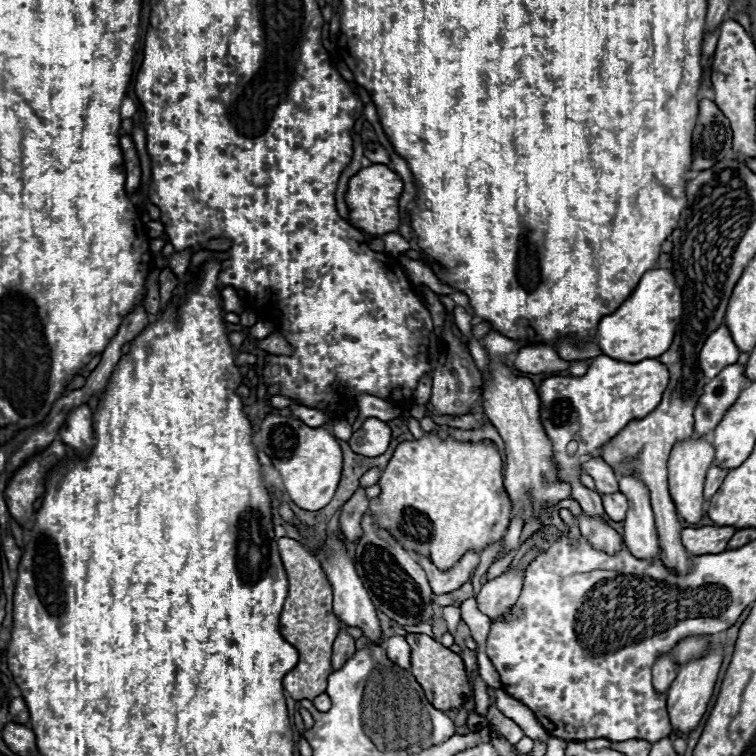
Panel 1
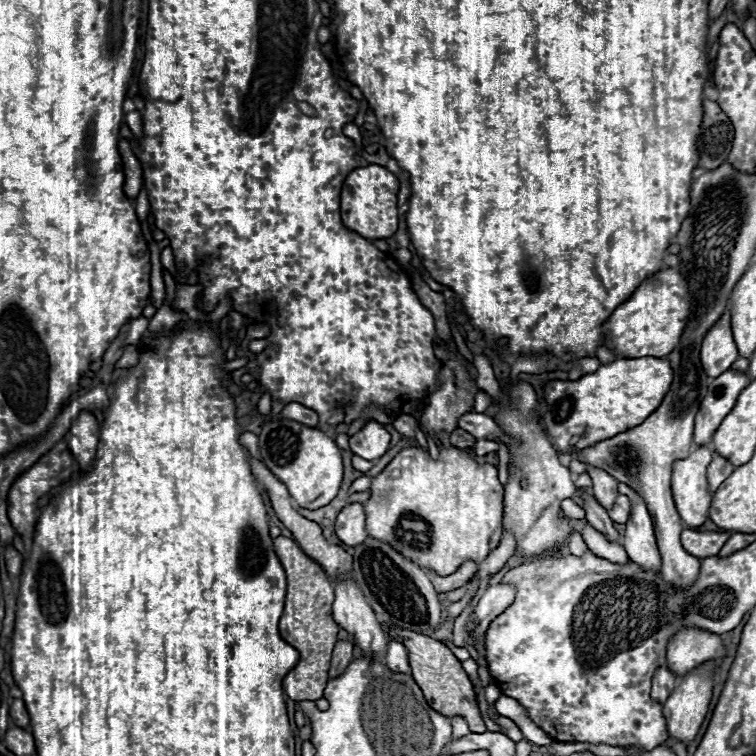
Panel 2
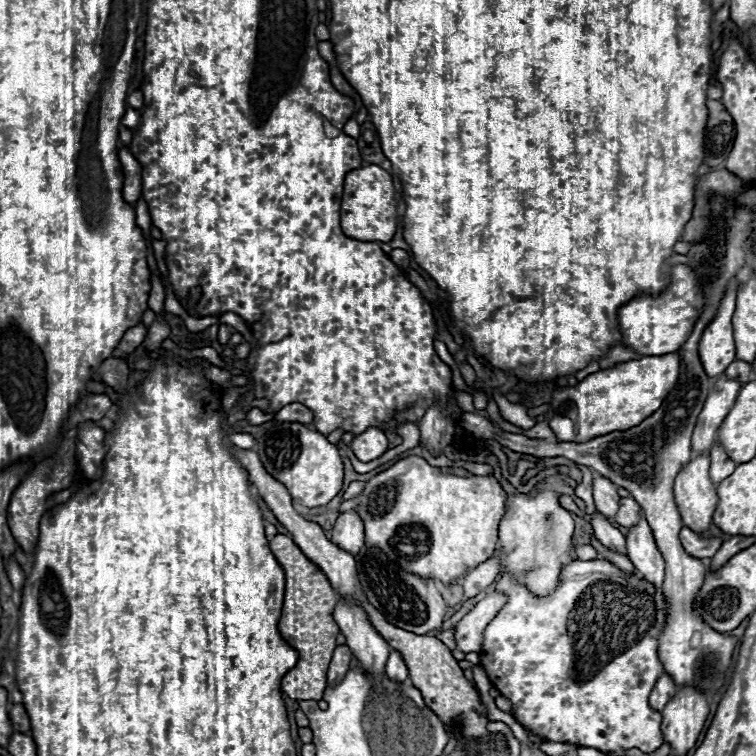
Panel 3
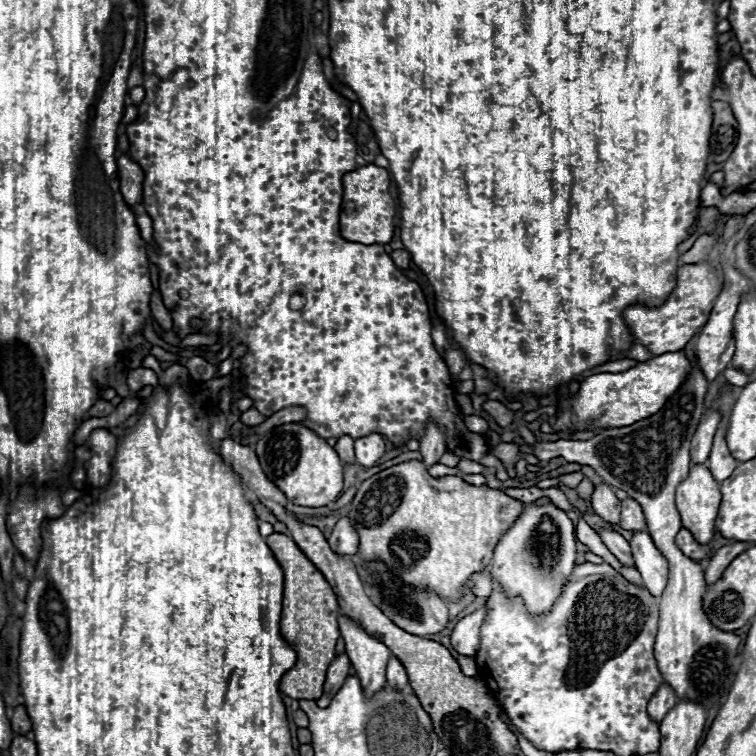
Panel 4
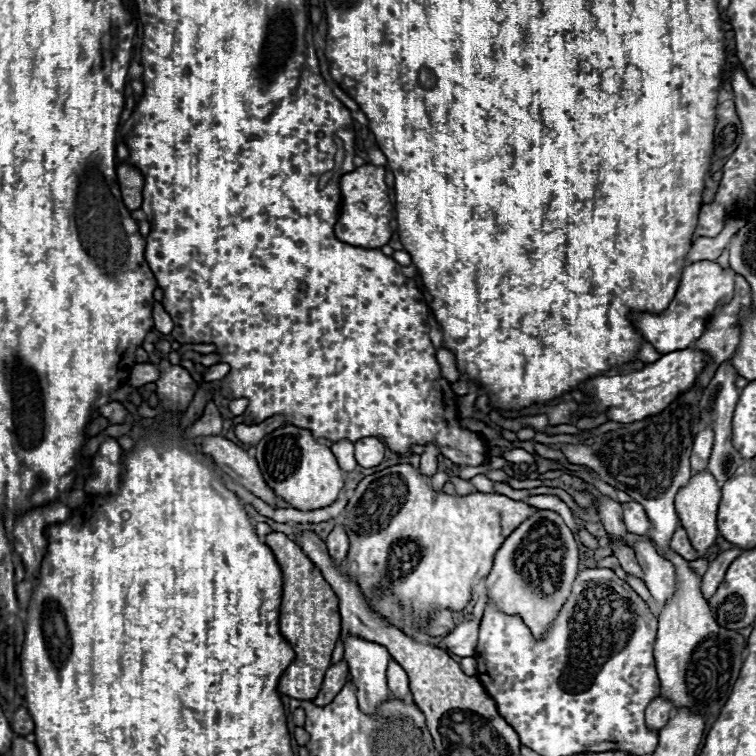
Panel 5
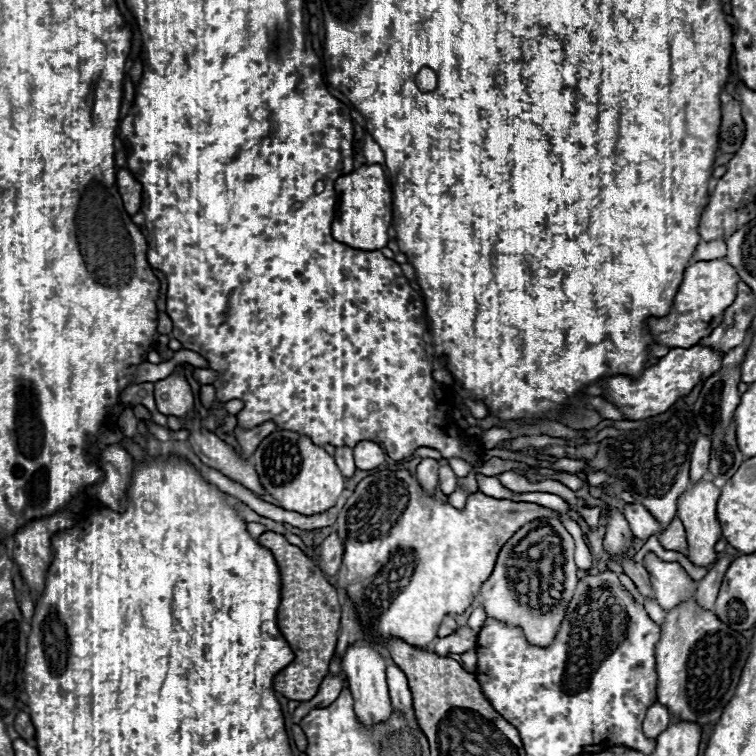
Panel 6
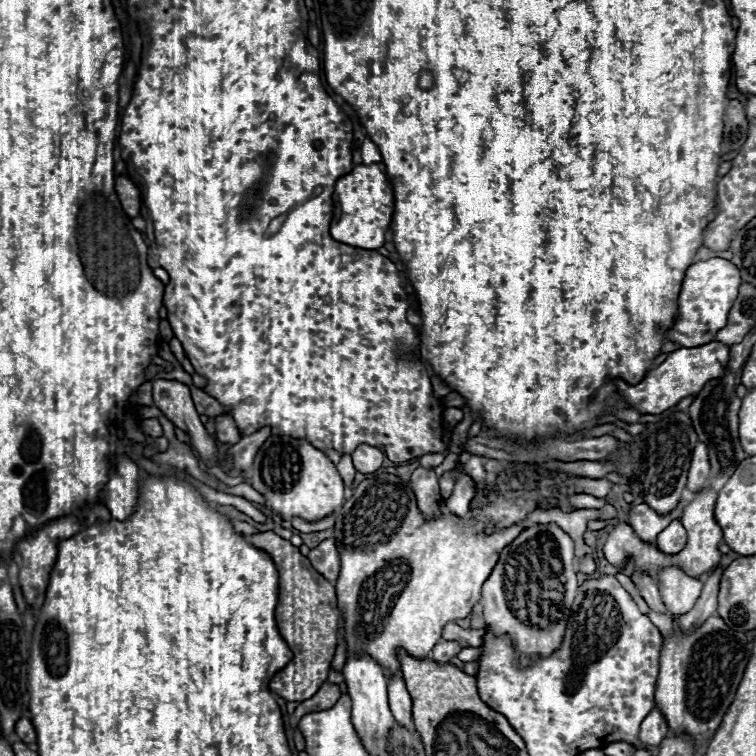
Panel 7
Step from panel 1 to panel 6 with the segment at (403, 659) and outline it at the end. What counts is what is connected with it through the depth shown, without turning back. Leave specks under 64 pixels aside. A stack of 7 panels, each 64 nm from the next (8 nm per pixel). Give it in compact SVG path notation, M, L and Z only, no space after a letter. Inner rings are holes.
M388 664L386 674L388 674L388 688L390 688L392 706L396 710L402 710L402 712L412 710L412 694L408 688L406 674L396 664Z

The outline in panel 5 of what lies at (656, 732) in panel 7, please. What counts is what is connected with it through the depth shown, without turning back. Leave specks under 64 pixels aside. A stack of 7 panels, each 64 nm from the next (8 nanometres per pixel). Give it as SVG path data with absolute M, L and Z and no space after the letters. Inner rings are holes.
M664 696L654 698L646 708L646 724L648 724L648 728L650 730L660 730L668 722L672 710L674 710L674 704L670 700L666 700Z

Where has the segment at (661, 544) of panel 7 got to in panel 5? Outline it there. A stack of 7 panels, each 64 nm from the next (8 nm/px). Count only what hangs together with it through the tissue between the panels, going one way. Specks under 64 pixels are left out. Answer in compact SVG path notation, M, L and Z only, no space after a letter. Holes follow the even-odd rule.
M682 526L674 532L674 536L672 536L672 540L670 540L670 548L672 548L674 552L678 552L680 556L684 556L686 560L696 560L696 558L698 558L696 550L694 550L694 546L690 544L690 538L688 538L688 534L686 534L686 530L684 530Z

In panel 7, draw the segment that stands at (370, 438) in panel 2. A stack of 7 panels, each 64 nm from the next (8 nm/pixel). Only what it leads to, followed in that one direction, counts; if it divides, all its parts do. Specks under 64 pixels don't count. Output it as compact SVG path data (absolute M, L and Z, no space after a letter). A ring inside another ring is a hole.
M360 444L352 452L352 460L354 460L354 466L356 466L358 472L370 474L370 472L376 472L382 466L384 454L382 454L380 448L374 448L370 444Z

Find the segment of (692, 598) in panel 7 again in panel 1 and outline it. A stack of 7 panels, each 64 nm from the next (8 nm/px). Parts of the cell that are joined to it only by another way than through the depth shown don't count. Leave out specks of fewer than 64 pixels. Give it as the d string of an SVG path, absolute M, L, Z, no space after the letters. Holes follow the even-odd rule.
M624 474L618 485L619 491L628 498L624 542L636 558L652 558L658 554L658 534L650 506L650 490L636 474Z

